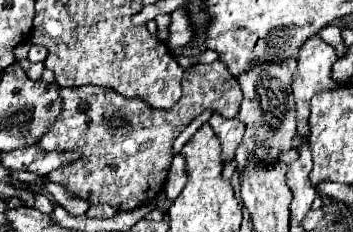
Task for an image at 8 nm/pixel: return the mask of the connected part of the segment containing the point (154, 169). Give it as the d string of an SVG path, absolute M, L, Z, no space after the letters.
M224 62L196 64L192 70L184 72L182 90L184 90L182 98L170 110L154 110L142 100L128 100L116 94L114 90L100 86L60 88L64 110L58 116L56 124L38 142L38 146L42 146L44 150L74 150L80 152L82 158L48 174L48 180L66 186L76 196L90 200L90 204L110 204L114 210L134 210L140 204L152 202L164 188L166 174L172 164L172 144L178 138L178 132L182 132L206 108L212 108L224 118L236 118L240 110L242 102L240 84L236 78L232 78Z

